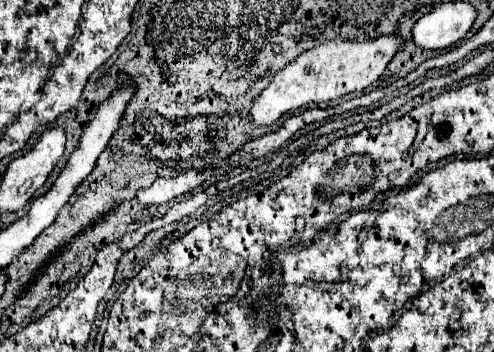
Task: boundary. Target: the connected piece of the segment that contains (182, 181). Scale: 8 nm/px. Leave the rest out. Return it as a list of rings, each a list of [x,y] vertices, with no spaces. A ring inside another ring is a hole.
[[[187,170],[175,178],[157,178],[149,188],[137,192],[137,200],[141,204],[167,204],[195,188],[199,182],[203,182],[203,178],[197,170]]]

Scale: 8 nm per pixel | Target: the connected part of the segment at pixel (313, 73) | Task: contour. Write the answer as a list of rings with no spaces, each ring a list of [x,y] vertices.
[[[391,34],[367,42],[323,42],[313,50],[303,52],[275,76],[275,80],[261,92],[259,98],[255,98],[251,108],[253,124],[271,126],[283,114],[299,110],[311,102],[329,102],[345,94],[365,90],[385,72],[387,64],[403,44],[405,40],[401,36]]]

